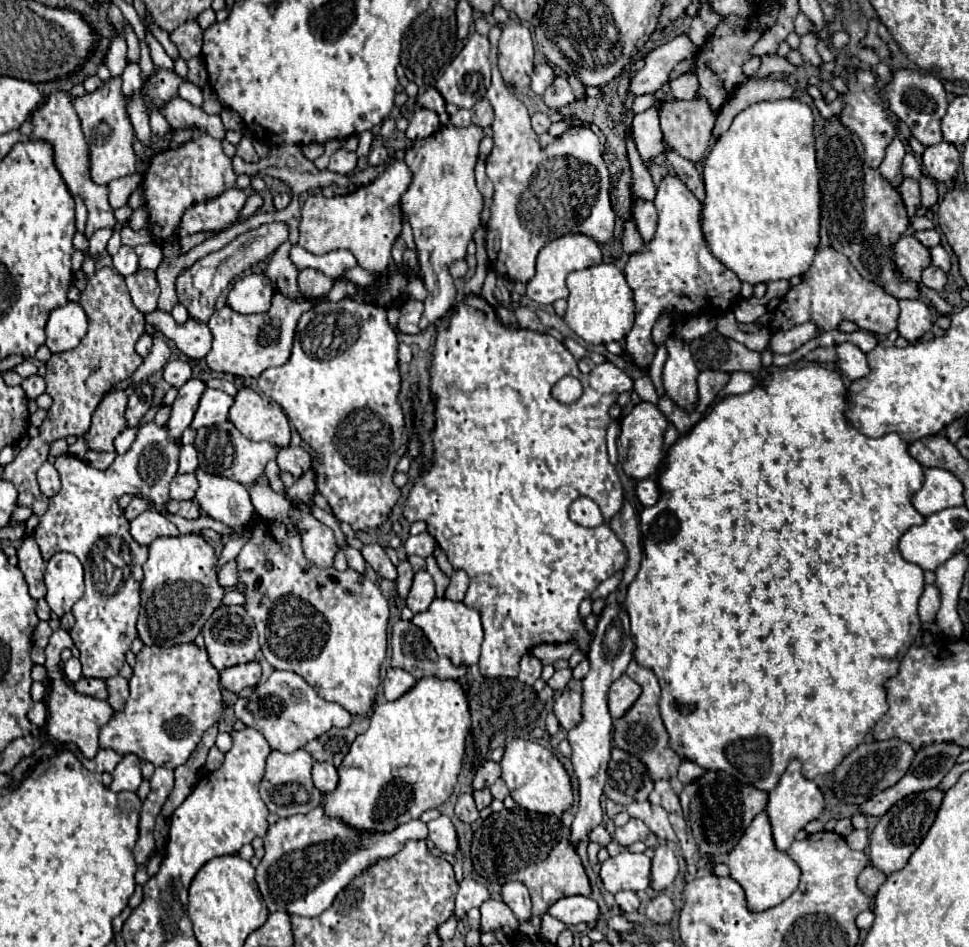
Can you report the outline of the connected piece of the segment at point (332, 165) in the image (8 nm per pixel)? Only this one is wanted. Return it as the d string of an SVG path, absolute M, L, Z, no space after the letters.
M339 149L331 155L329 159L329 165L327 169L333 171L333 173L341 173L341 175L349 175L357 165L357 155L351 153L351 151L345 151L345 149Z

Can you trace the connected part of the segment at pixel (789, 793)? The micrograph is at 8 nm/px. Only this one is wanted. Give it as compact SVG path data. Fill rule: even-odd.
M791 761L787 771L779 779L779 785L769 793L769 803L767 803L767 817L773 827L775 847L779 851L787 851L791 847L791 843L795 841L797 831L801 831L809 821L819 819L823 813L823 807L825 807L825 799L823 799L823 793L819 791L819 787L801 775L799 761Z

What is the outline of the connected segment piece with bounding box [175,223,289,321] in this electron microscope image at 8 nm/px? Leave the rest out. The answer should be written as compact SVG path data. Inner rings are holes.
M269 223L269 225L261 225L257 229L251 229L243 235L239 235L235 241L231 241L227 247L223 247L221 251L209 253L207 257L199 259L197 263L193 263L193 267L183 269L175 281L177 285L177 295L179 301L187 307L189 317L199 319L199 321L209 321L209 317L213 315L215 309L215 301L219 297L219 293L229 287L229 283L239 277L243 271L253 269L255 265L259 265L263 259L267 259L281 243L285 243L289 237L289 227L287 223Z

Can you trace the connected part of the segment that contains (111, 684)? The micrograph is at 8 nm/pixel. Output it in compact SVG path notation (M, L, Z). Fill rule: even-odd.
M121 675L107 679L107 689L109 689L109 705L113 709L123 709L123 701L127 701L129 693L129 681Z

